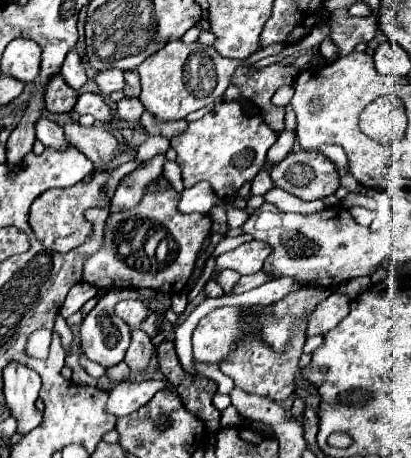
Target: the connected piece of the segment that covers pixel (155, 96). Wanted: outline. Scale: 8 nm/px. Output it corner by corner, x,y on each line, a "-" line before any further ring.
180,40
168,42
160,52
150,56
136,68
142,84
142,92
138,98
142,106
158,120
186,118
190,112
218,102
230,84
230,76
234,68
240,64
250,64
250,62
246,60
238,62
220,56
216,56
216,62
212,62
210,46
200,46
198,42
184,44

